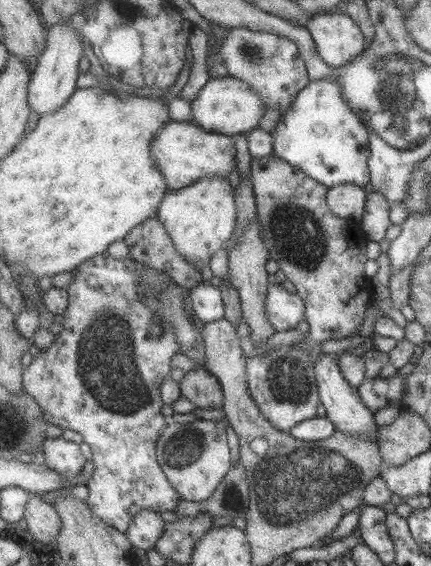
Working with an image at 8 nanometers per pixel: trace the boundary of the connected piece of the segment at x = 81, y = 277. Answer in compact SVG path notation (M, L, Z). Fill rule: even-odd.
M107 251L84 261L77 269L67 290L68 307L62 323L63 330L55 335L53 345L41 350L39 357L24 369L22 385L41 406L47 425L57 425L63 430L81 434L83 442L90 447L94 472L86 483L90 494L85 502L97 517L125 534L137 512L147 508L175 512L178 501L182 499L158 463L156 452L157 440L170 423L161 413L164 401L160 387L163 380L170 376L171 359L180 354L179 345L171 324L151 312L141 300L137 278L145 277L143 287L155 291L167 291L175 282L164 272L137 262L130 256L117 260ZM151 324L161 326L161 339L149 337Z

